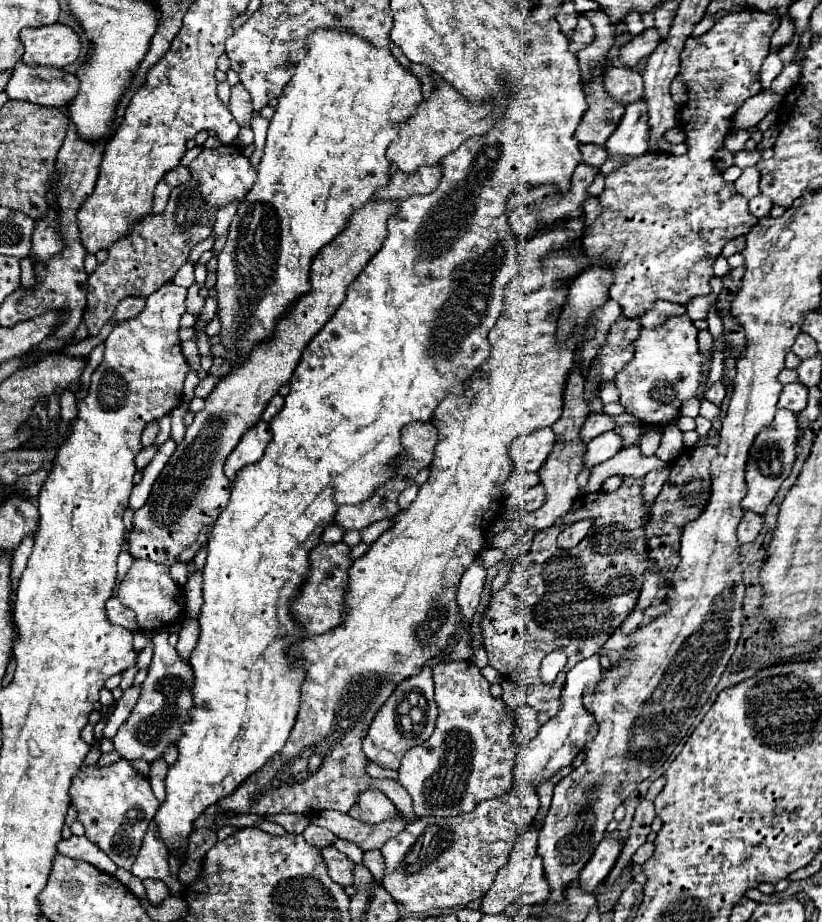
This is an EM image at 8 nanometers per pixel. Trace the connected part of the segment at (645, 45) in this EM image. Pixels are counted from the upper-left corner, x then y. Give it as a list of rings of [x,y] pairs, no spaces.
[[[646,29],[644,33],[640,35],[634,35],[628,43],[624,43],[620,49],[618,49],[618,59],[626,65],[626,67],[634,67],[638,65],[640,59],[648,57],[656,47],[658,47],[658,33],[656,29]]]

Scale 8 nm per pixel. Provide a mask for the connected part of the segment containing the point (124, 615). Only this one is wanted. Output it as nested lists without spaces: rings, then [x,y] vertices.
[[[116,597],[108,599],[108,603],[106,603],[106,617],[108,617],[108,621],[112,625],[126,627],[126,629],[134,631],[134,613],[130,613],[130,609],[122,607]]]

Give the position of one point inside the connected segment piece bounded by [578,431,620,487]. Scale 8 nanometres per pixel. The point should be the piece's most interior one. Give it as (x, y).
(602, 447)

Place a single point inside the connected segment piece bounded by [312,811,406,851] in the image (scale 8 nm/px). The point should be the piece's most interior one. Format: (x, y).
(367, 837)

